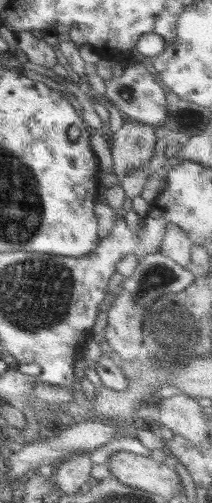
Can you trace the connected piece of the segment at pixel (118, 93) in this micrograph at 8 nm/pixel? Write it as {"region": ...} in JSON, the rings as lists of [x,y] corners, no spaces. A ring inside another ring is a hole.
{"region":[[[138,63],[131,66],[131,68],[127,67],[123,70],[121,76],[111,77],[109,80],[105,80],[104,83],[106,85],[104,97],[111,100],[125,118],[135,119],[155,127],[159,127],[163,120],[167,120],[169,103],[165,98],[166,93],[162,86],[153,79],[153,75],[145,69],[144,64]]]}

